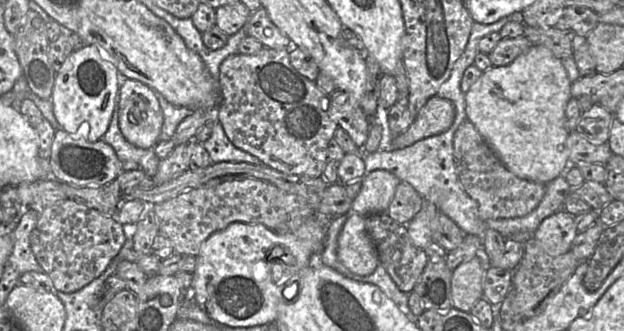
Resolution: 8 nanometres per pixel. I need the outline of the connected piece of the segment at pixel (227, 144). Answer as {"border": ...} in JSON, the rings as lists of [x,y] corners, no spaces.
{"border":[[[216,119],[213,120],[211,136],[202,145],[213,163],[241,162],[253,165],[263,164],[256,157],[235,147],[226,136],[222,125]]]}

